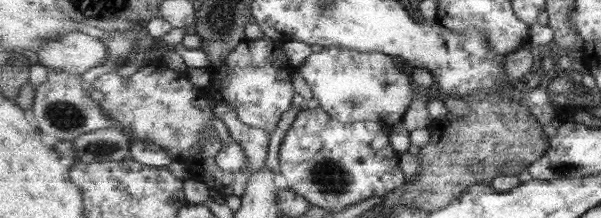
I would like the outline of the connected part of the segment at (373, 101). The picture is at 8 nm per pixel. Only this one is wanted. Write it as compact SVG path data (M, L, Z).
M327 47L311 54L302 67L298 68L298 72L310 86L313 97L319 100L322 110L329 112L334 120L342 121L343 124L379 122L389 127L402 122L415 96L410 70L399 70L395 63L396 60L393 57L381 52L358 52Z

